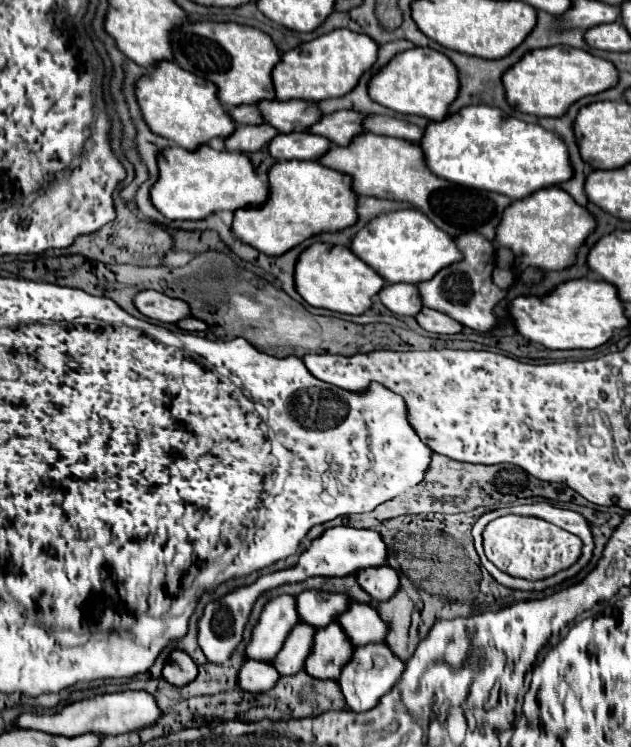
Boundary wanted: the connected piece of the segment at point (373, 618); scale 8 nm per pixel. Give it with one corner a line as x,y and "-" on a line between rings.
352,602
350,608
338,616
338,620
342,620
342,628
346,628
350,640
354,640
354,646
386,642
390,632
390,624
372,604
366,602

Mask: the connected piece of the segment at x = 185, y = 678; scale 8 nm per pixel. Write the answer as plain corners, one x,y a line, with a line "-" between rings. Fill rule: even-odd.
174,650
162,670
162,676
166,680
170,680
170,684
178,684
178,686
186,686
188,682
194,680
198,672
198,666
194,664
194,660
182,652
182,650

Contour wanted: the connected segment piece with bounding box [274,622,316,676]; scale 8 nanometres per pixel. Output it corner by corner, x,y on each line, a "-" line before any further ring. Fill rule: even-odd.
300,622
292,628
282,650
274,658
274,666
278,668
278,672
282,676
286,676
286,674
290,676
290,674
304,668
304,662
310,654
310,648
314,646
314,634
316,634
316,628
312,624

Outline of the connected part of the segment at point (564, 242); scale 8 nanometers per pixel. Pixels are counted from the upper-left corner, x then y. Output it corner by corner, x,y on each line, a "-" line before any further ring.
548,186
534,192
534,196
526,196
526,200
514,200
506,212
502,212
494,244
514,252
518,274
528,268
562,270
574,262
578,246
586,240
594,226
594,218
586,208
578,206
570,194
558,186

